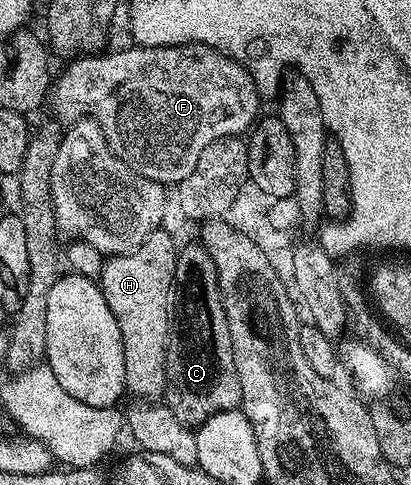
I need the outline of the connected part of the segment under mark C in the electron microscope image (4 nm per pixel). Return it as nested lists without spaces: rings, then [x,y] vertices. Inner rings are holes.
[[[193,243],[193,245],[179,246],[175,275],[179,285],[170,306],[166,347],[166,387],[162,401],[170,411],[174,411],[174,419],[178,419],[178,423],[189,427],[199,427],[202,423],[206,423],[206,419],[210,419],[210,415],[240,409],[242,400],[242,387],[238,383],[238,367],[234,363],[234,347],[230,343],[230,327],[226,323],[226,311],[217,279],[218,271],[214,267],[214,259],[210,259],[210,253],[206,251],[204,245]]]

